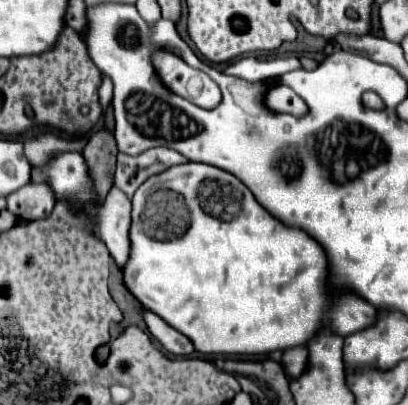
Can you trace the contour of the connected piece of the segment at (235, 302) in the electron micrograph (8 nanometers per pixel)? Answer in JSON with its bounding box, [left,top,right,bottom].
[122,163,376,355]

